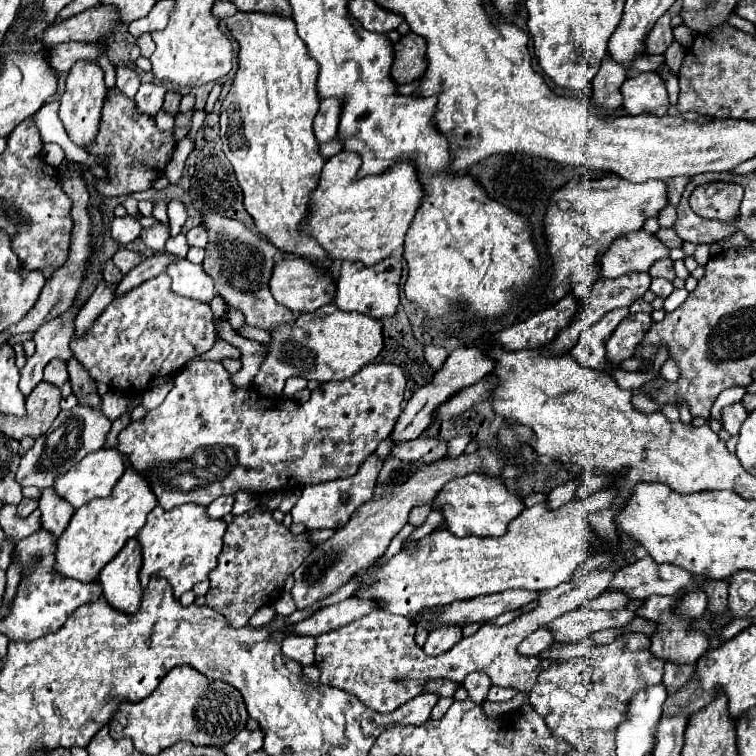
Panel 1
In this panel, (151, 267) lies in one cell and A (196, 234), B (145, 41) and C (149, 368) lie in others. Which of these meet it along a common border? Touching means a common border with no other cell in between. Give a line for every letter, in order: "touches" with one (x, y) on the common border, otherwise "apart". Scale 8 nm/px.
A: apart
B: apart
C: touches (139, 284)

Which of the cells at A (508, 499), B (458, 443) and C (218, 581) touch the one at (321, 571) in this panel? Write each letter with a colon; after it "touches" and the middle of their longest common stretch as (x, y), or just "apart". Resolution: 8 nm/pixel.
A: touches (462, 476)
B: touches (455, 457)
C: touches (303, 560)

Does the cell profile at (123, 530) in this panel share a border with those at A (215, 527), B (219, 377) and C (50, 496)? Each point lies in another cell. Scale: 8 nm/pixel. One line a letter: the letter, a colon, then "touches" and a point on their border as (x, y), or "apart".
A: touches (145, 521)
B: touches (146, 482)
C: touches (66, 525)

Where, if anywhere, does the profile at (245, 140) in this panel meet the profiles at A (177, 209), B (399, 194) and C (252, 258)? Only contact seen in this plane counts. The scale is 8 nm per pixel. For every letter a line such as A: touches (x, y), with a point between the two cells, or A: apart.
A: apart
B: touches (307, 215)
C: touches (267, 239)

